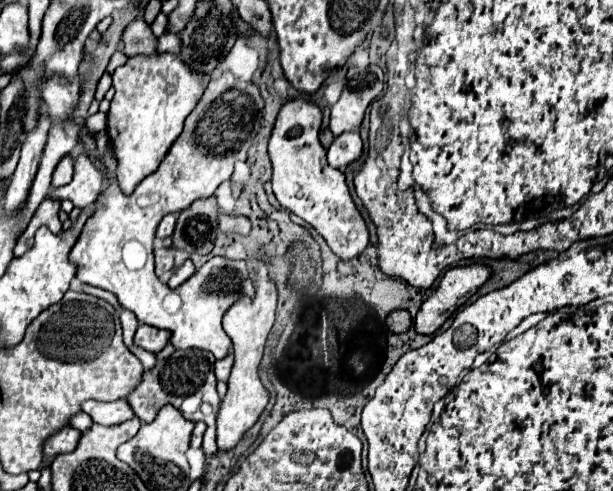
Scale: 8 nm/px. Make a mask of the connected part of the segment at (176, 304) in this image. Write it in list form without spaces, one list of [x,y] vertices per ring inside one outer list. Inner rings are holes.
[[[228,70],[222,72],[220,78],[210,80],[204,96],[186,118],[184,132],[166,154],[166,160],[162,160],[160,168],[152,176],[140,182],[132,196],[124,196],[116,184],[116,160],[112,156],[112,146],[108,144],[106,156],[98,160],[94,158],[94,136],[86,130],[80,134],[80,144],[88,148],[96,168],[106,168],[108,178],[104,182],[106,188],[96,202],[94,216],[86,222],[80,240],[70,252],[70,260],[78,266],[78,280],[112,292],[126,310],[136,314],[138,322],[170,330],[170,344],[176,350],[200,348],[212,352],[216,358],[226,356],[232,342],[222,330],[222,316],[240,296],[252,296],[250,270],[242,260],[216,256],[208,260],[188,282],[170,290],[154,274],[152,238],[156,234],[156,224],[166,214],[180,212],[198,198],[210,198],[222,182],[230,180],[236,160],[246,160],[246,152],[256,138],[254,118],[262,114],[262,108],[264,102],[258,86],[252,82],[242,82]]]

